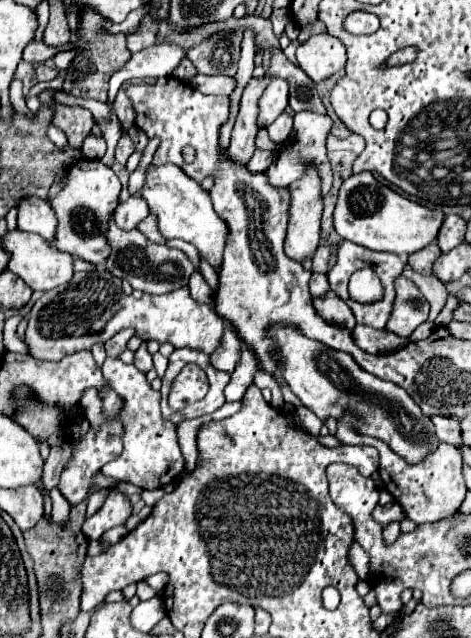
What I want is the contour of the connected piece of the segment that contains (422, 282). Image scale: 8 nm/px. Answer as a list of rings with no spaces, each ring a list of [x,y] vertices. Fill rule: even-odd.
[[[406,266],[402,274],[404,274],[408,280],[412,280],[412,282],[418,284],[420,292],[424,294],[424,298],[426,298],[428,304],[432,306],[432,310],[430,310],[430,320],[434,320],[434,318],[440,314],[440,310],[444,308],[444,304],[446,304],[446,296],[448,296],[446,286],[444,286],[442,282],[430,282],[430,276],[420,276],[418,272],[412,272],[410,266]]]

